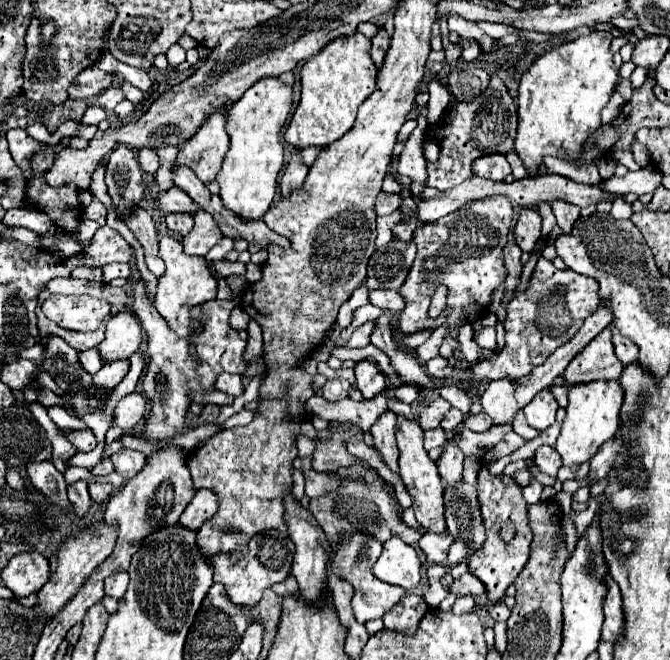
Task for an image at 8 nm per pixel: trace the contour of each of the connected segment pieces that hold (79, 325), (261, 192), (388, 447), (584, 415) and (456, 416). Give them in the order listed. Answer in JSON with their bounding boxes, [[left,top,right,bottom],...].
[[42,296,110,332],[216,78,292,220],[370,410,398,474],[556,380,624,466],[440,410,464,432]]

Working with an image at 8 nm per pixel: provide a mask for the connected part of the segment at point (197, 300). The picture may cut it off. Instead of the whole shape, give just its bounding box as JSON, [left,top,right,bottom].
[154,236,218,338]

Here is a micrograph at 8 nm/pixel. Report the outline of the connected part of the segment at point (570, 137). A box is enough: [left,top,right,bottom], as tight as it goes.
[514,32,620,176]

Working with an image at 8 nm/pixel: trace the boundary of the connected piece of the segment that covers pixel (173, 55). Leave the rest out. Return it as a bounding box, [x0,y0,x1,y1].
[166,44,186,66]

